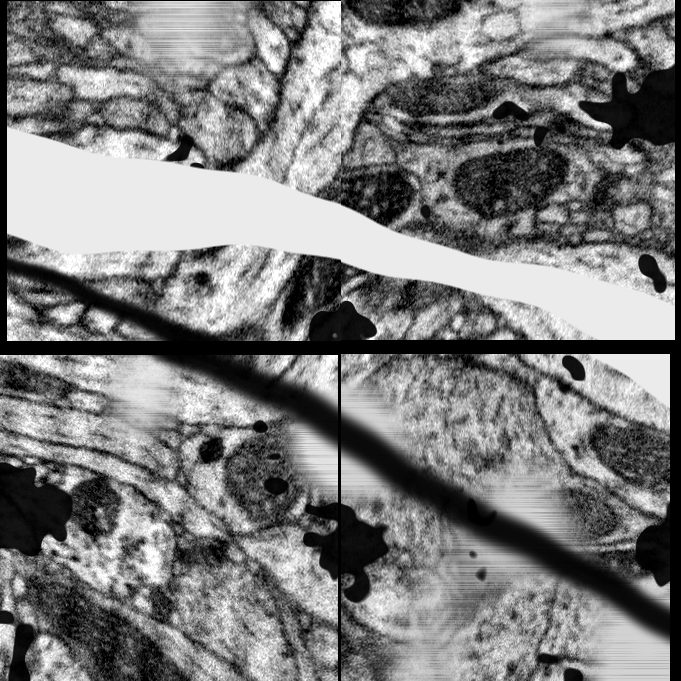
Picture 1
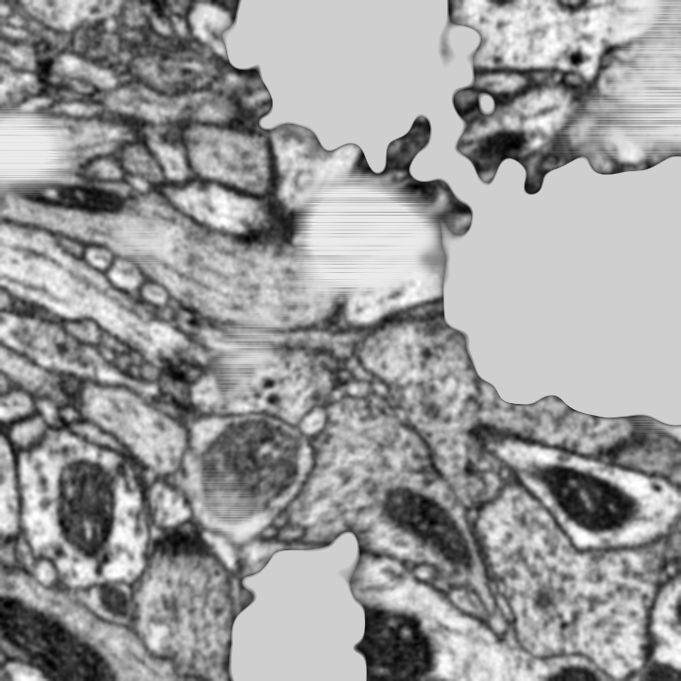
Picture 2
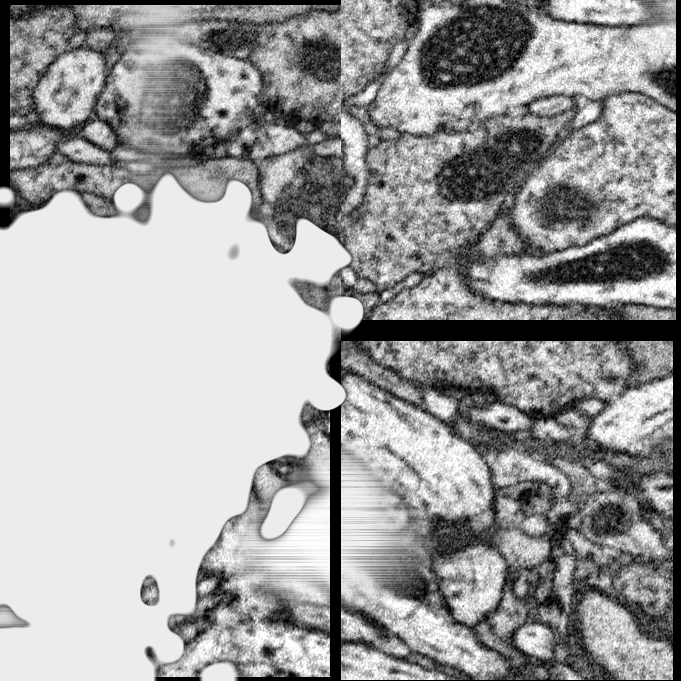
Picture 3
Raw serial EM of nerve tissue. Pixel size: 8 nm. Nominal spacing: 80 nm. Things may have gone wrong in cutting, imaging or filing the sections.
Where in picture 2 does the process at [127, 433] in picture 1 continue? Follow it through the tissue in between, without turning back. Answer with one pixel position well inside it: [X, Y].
[158, 440]

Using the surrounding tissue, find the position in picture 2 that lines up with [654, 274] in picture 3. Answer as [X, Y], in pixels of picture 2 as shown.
[606, 494]

